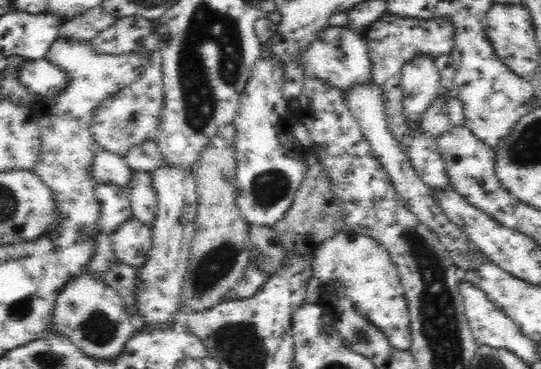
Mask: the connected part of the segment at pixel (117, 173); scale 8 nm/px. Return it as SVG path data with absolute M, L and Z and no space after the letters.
M98 149L90 167L90 176L96 184L113 184L127 188L131 181L131 171L125 158Z

